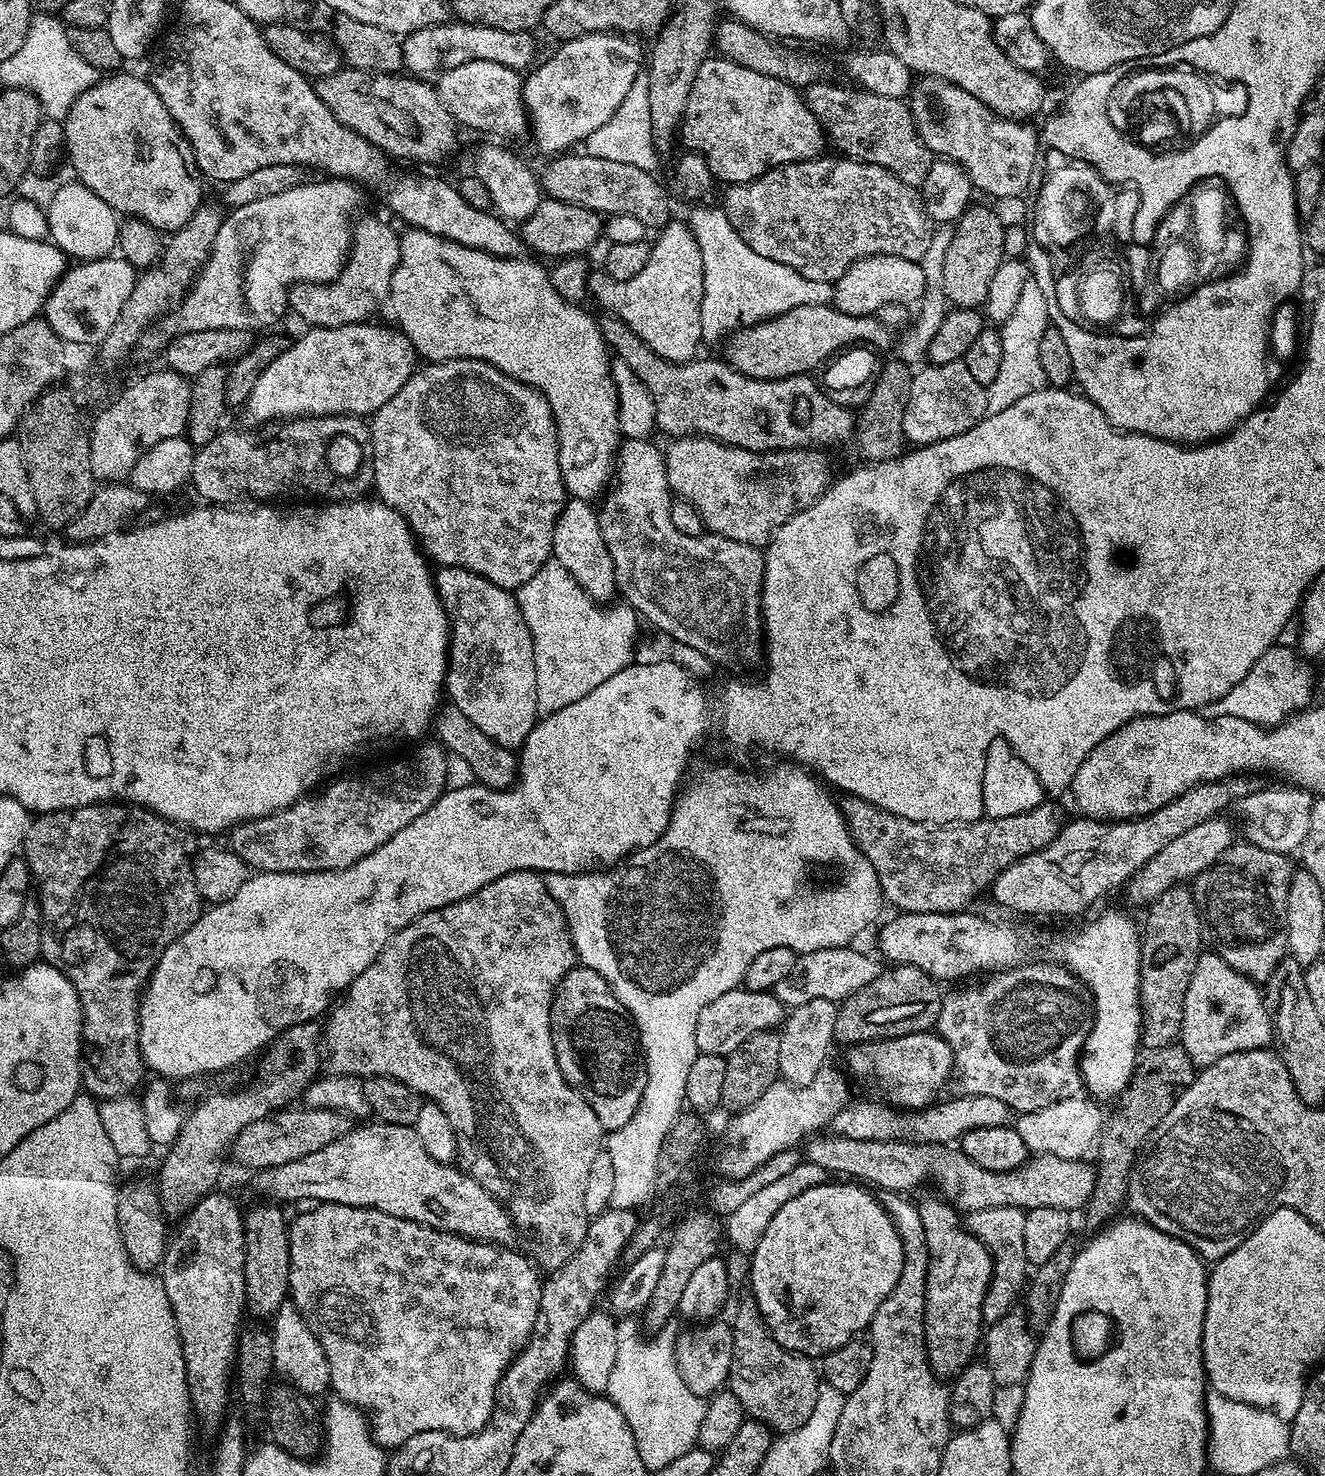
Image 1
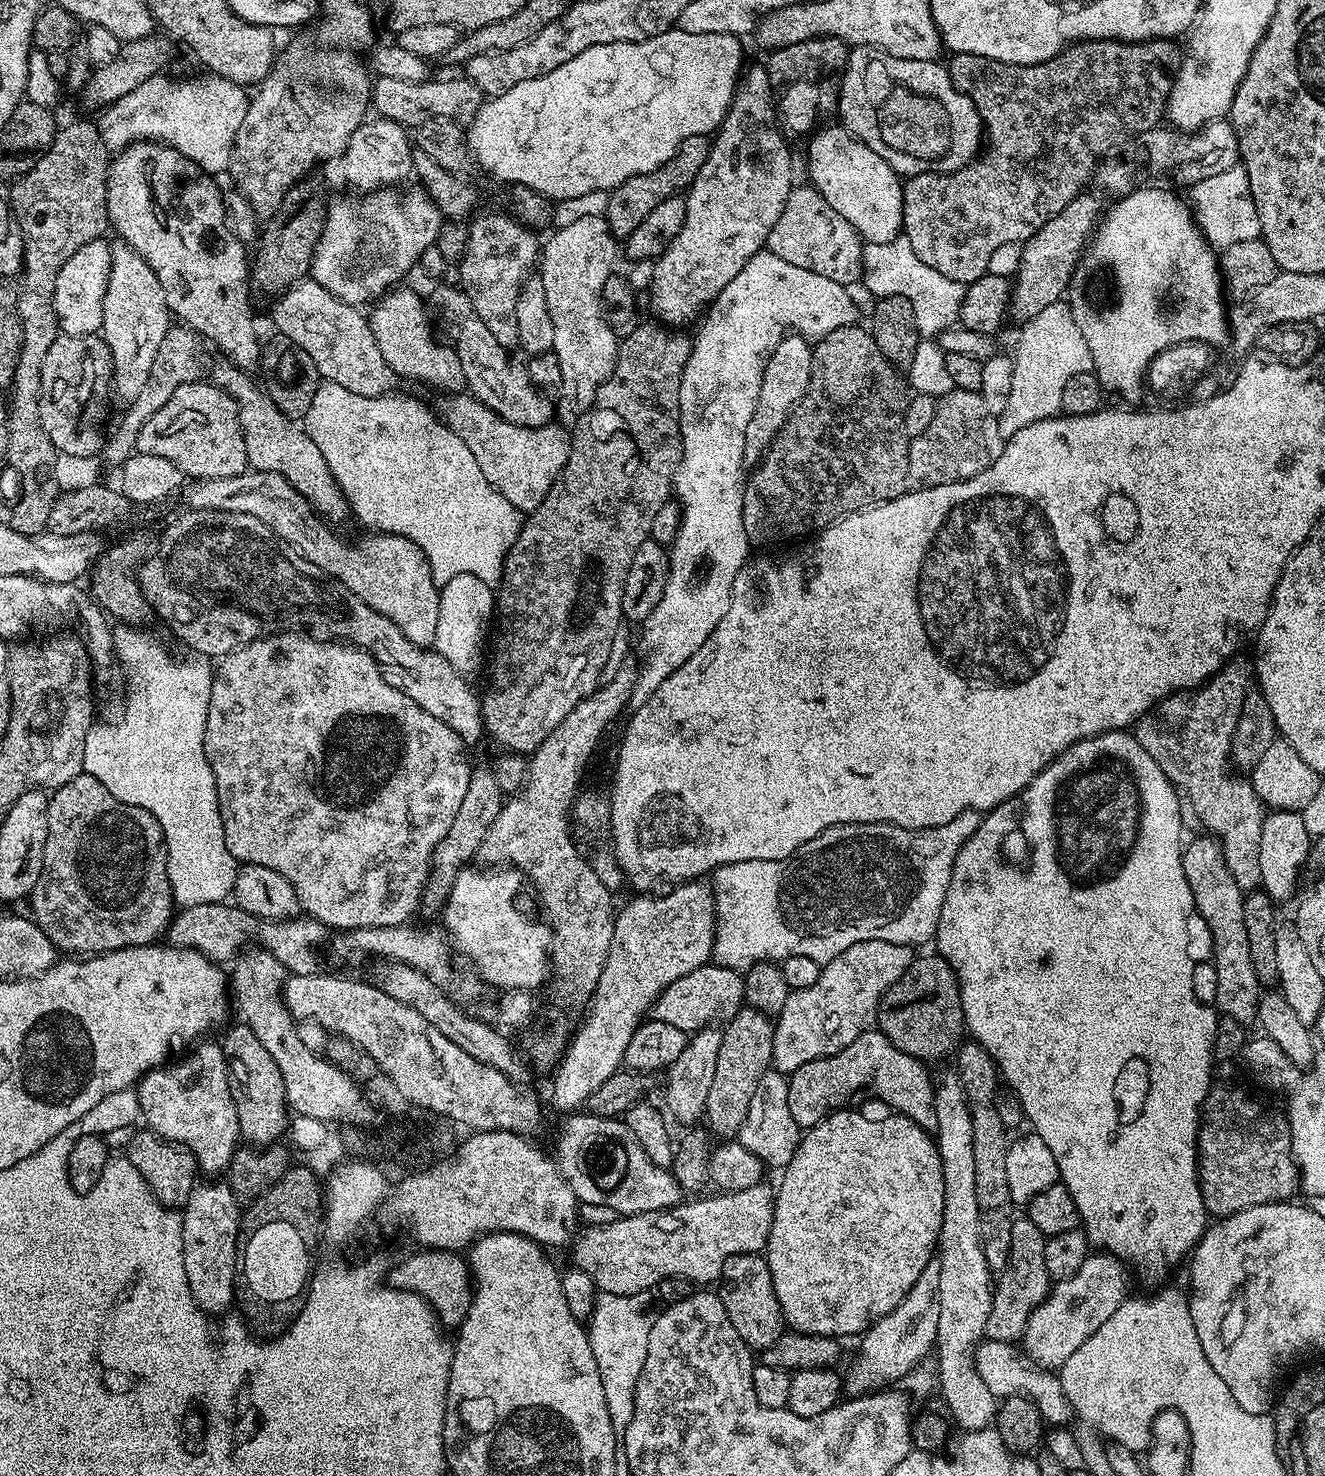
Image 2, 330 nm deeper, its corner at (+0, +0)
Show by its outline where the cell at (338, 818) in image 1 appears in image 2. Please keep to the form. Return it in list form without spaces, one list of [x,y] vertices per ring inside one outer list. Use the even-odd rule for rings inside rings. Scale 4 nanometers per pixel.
[[[304,630],[277,632],[274,636],[264,636],[261,640],[250,642],[236,652],[229,652],[217,664],[220,665],[215,665],[212,678],[203,753],[214,774],[226,850],[230,850],[232,857],[240,864],[270,866],[270,870],[278,870],[278,874],[294,886],[301,909],[329,929],[396,928],[399,924],[408,924],[416,908],[418,912],[421,907],[434,850],[438,842],[446,838],[446,830],[450,830],[458,814],[458,806],[470,786],[473,765],[468,764],[468,756],[464,753],[466,745],[460,735],[450,730],[446,722],[438,722],[434,714],[426,714],[414,698],[406,695],[403,688],[385,675],[369,652],[363,652],[351,642],[317,638]]]

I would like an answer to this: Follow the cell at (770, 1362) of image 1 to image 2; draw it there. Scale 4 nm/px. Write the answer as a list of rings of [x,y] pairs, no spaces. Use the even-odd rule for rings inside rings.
[[[747,1252],[726,1258],[720,1271],[718,1295],[726,1314],[730,1318],[730,1323],[734,1325],[734,1330],[738,1330],[738,1338],[742,1338],[742,1342],[749,1348],[753,1350],[772,1348],[774,1342],[778,1342],[778,1338],[785,1332],[786,1321],[784,1315],[780,1313],[780,1303],[778,1302],[778,1294],[774,1294],[774,1282],[770,1274],[770,1266],[763,1255]]]

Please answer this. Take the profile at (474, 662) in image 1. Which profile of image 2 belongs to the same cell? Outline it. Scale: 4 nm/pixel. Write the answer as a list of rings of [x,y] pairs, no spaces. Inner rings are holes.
[[[458,574],[440,588],[438,602],[438,630],[434,650],[454,666],[454,670],[465,674],[481,671],[486,660],[484,639],[490,636],[490,621],[494,616],[496,598],[493,585],[482,582],[474,574]]]

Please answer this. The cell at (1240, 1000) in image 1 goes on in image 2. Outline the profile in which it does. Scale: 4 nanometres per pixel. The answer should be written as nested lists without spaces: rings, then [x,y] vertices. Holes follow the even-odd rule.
[[[1200,834],[1183,845],[1182,870],[1190,890],[1194,894],[1196,909],[1208,924],[1212,935],[1211,963],[1216,963],[1215,1007],[1223,1015],[1234,1018],[1240,1024],[1251,1025],[1260,1011],[1262,985],[1254,974],[1254,962],[1250,962],[1250,938],[1246,938],[1246,922],[1242,918],[1245,889],[1234,882],[1234,874],[1226,867],[1224,845],[1211,834]]]

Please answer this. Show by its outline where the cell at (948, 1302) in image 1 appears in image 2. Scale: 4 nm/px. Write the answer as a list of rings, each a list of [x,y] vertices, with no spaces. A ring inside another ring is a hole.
[[[878,1030],[862,1032],[860,1037],[850,1046],[846,1046],[838,1054],[833,1056],[823,1056],[817,1060],[806,1062],[798,1066],[788,1076],[788,1093],[790,1094],[790,1114],[794,1114],[794,1122],[800,1124],[801,1129],[813,1128],[820,1120],[827,1118],[830,1110],[840,1110],[855,1098],[859,1092],[873,1092],[884,1104],[889,1104],[893,1113],[901,1116],[909,1116],[911,1120],[919,1124],[925,1130],[932,1130],[936,1127],[936,1115],[932,1109],[934,1102],[933,1073],[928,1073],[921,1061],[914,1059],[910,1054],[898,1050],[886,1037]]]

